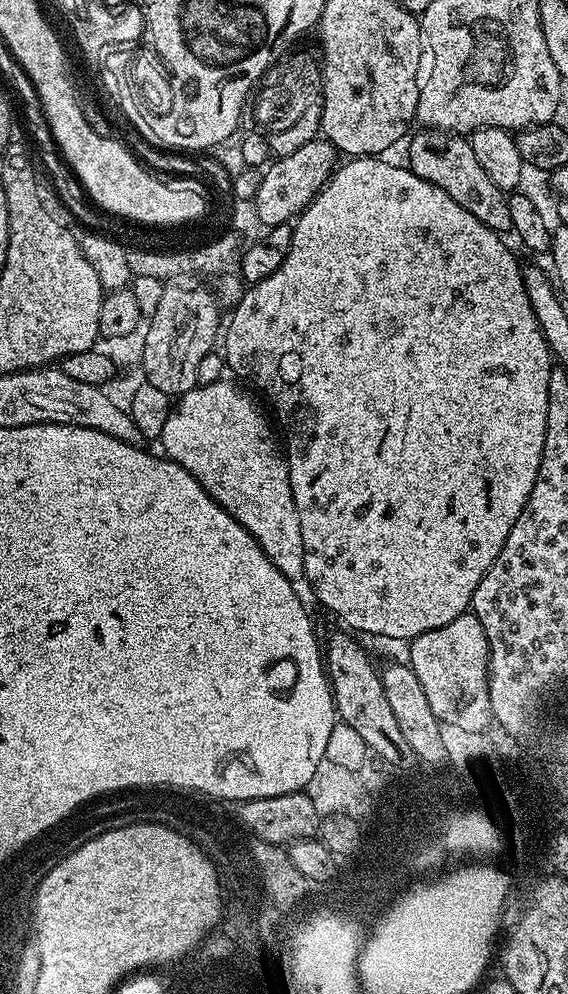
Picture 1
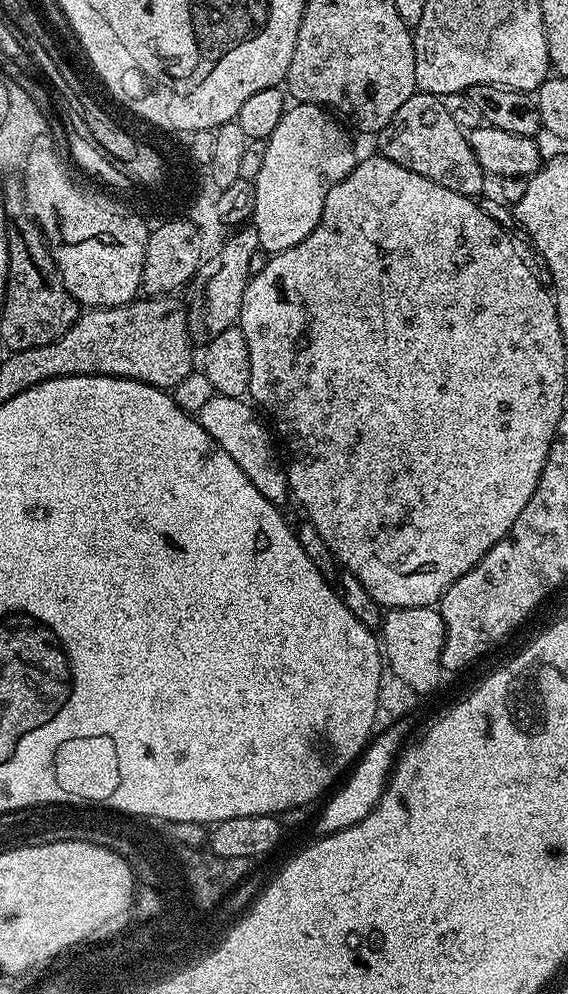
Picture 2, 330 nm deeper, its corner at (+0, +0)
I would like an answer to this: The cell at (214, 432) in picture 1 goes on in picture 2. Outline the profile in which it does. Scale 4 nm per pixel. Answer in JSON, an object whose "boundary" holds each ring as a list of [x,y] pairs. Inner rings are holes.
{"boundary":[[[214,394],[198,414],[200,425],[202,430],[206,430],[206,434],[210,434],[210,438],[214,438],[214,442],[218,442],[218,446],[222,446],[222,450],[226,450],[226,454],[230,454],[230,458],[234,458],[234,462],[238,462],[242,474],[246,474],[246,478],[250,478],[250,482],[258,486],[260,493],[269,502],[277,506],[283,505],[283,500],[287,501],[290,496],[285,465],[282,460],[280,464],[279,458],[276,457],[276,448],[264,429],[265,421],[251,403],[244,403],[245,401],[238,397]]]}

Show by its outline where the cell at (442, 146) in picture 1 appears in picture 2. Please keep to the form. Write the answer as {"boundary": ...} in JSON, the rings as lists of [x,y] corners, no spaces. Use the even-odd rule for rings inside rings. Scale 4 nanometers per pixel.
{"boundary":[[[419,90],[413,92],[406,102],[402,102],[394,118],[386,122],[384,129],[378,133],[378,140],[379,155],[385,156],[390,162],[398,162],[398,166],[406,166],[406,170],[414,174],[422,174],[422,178],[438,182],[438,186],[446,186],[446,190],[454,190],[454,194],[476,198],[484,192],[486,174],[482,166],[478,166],[474,150],[470,150],[465,129],[460,128],[454,118],[450,118],[441,97]]]}

